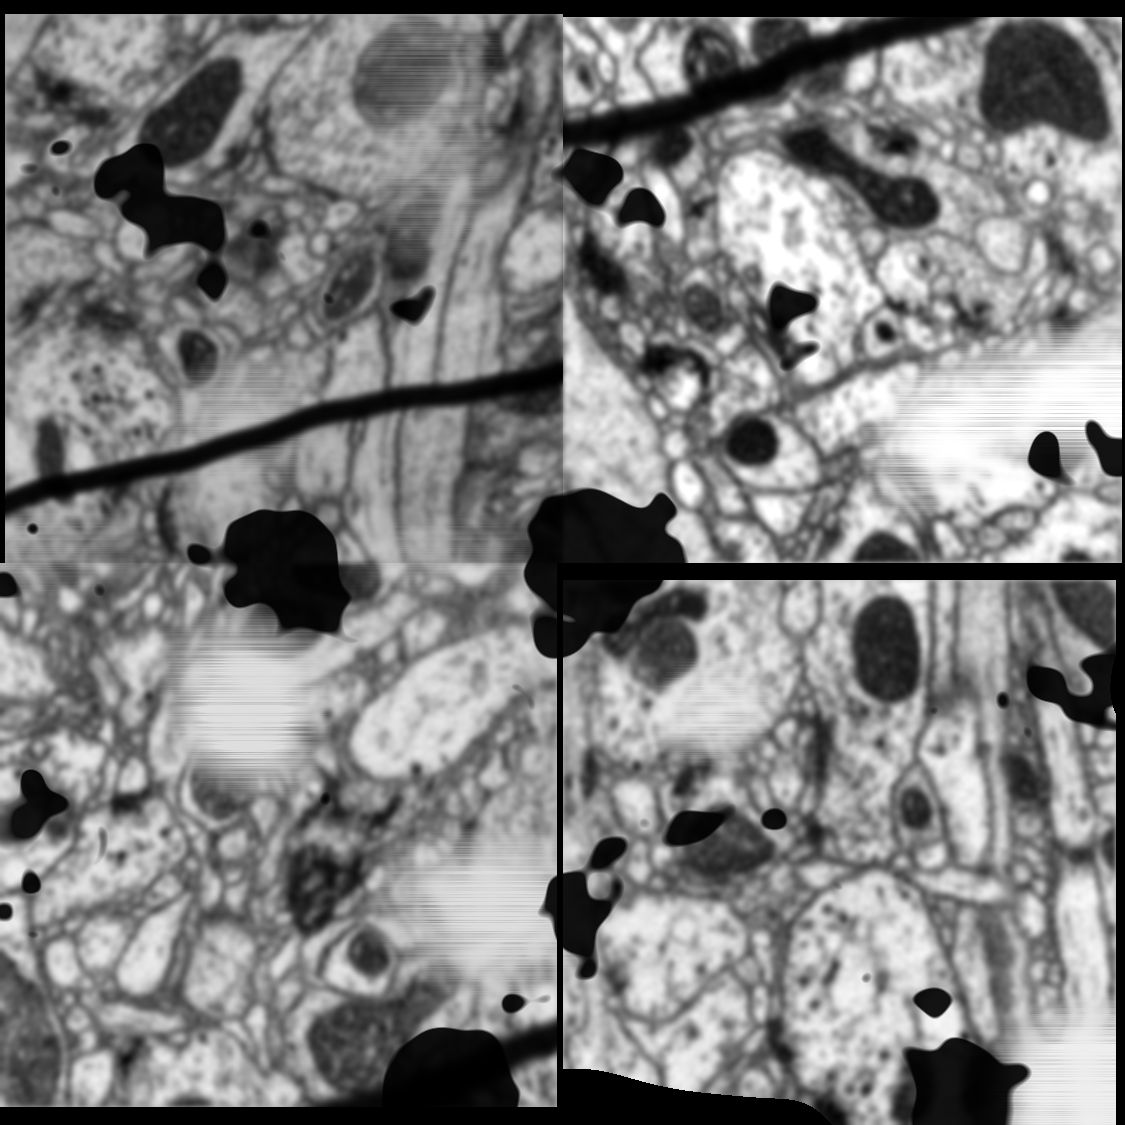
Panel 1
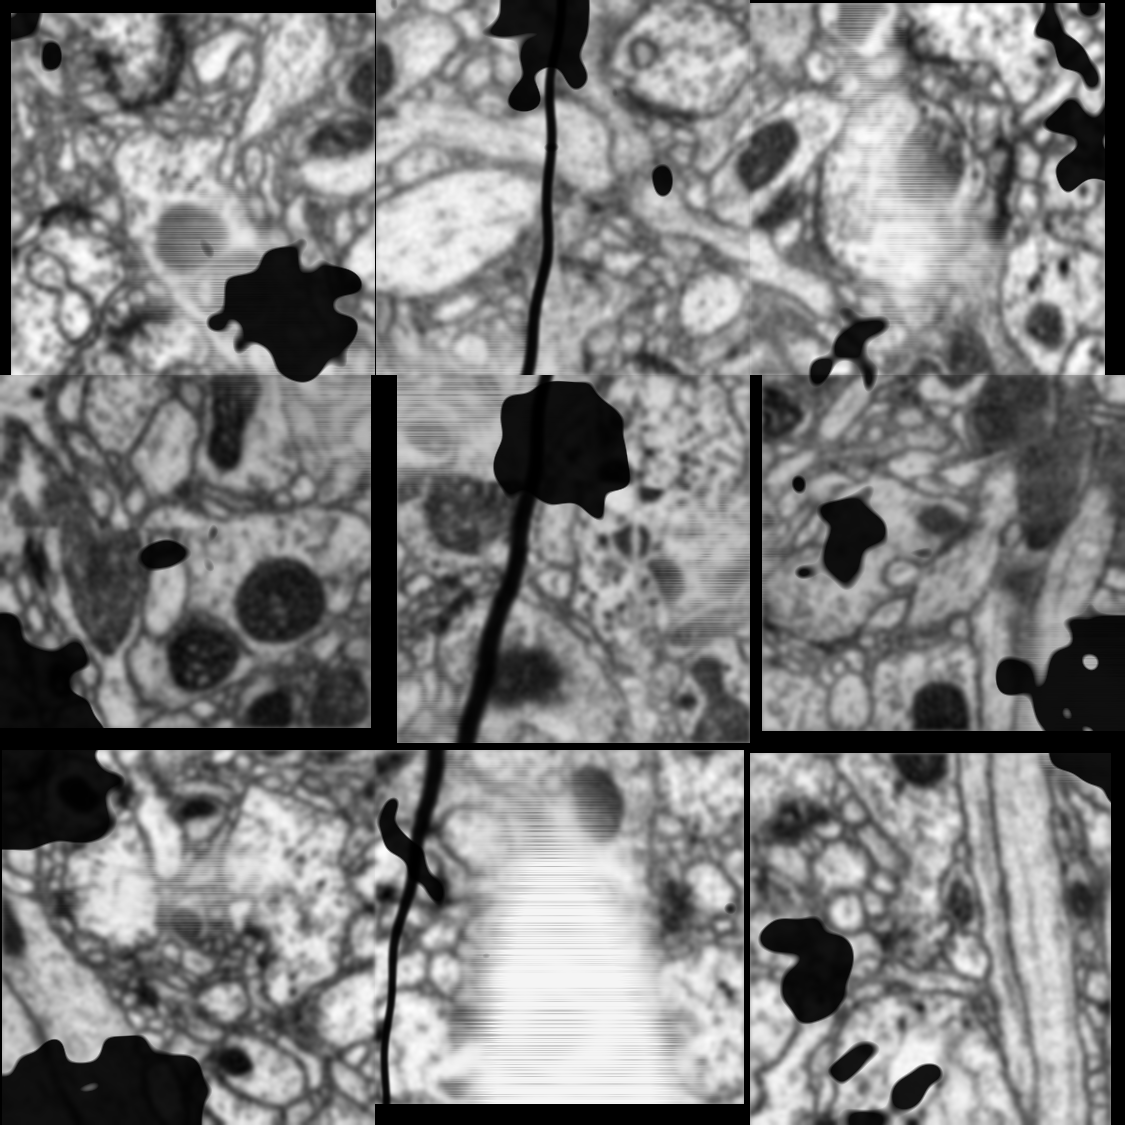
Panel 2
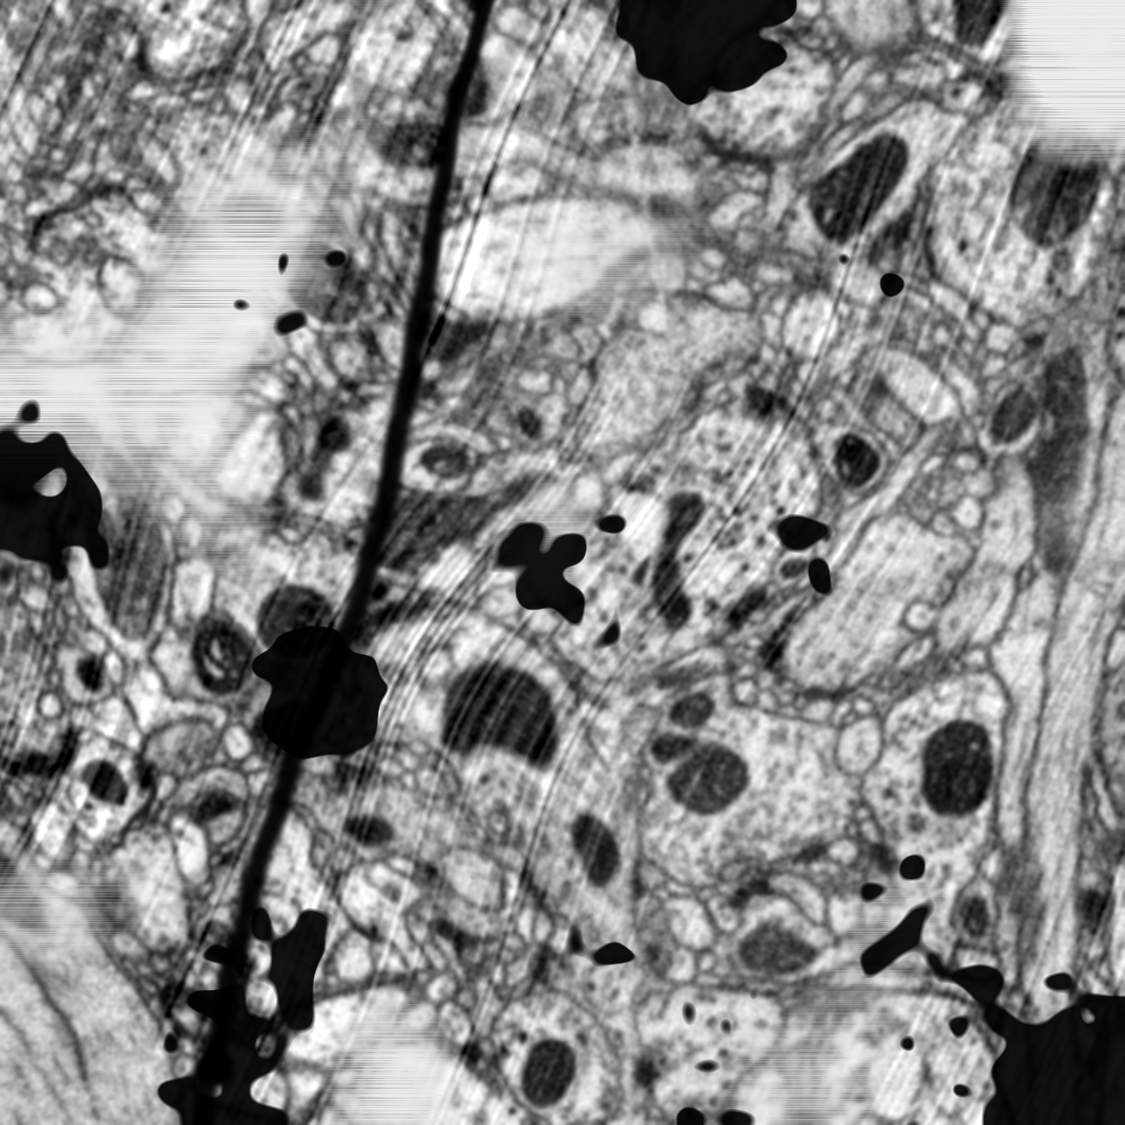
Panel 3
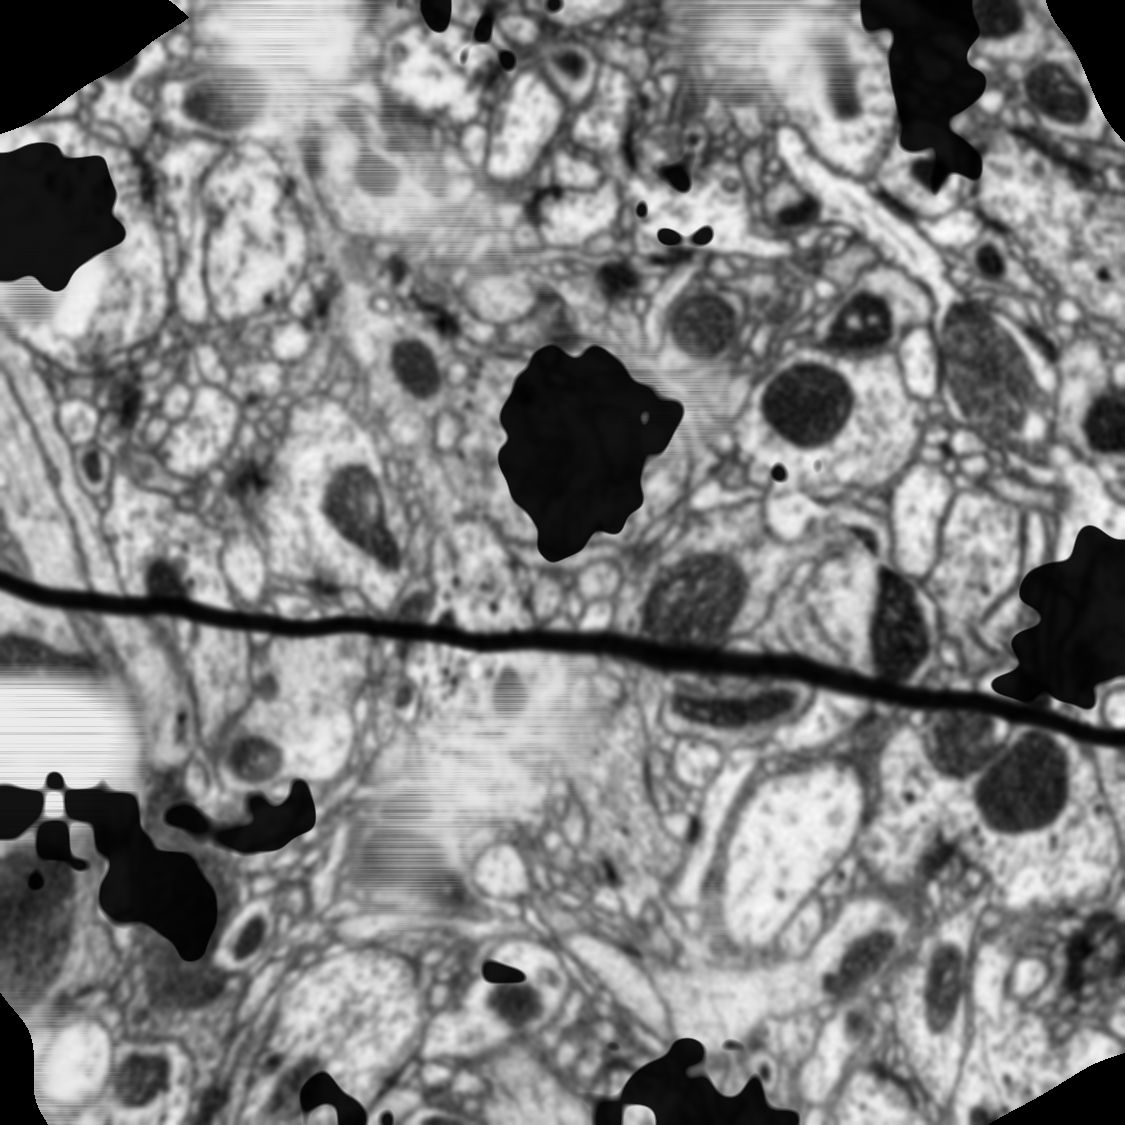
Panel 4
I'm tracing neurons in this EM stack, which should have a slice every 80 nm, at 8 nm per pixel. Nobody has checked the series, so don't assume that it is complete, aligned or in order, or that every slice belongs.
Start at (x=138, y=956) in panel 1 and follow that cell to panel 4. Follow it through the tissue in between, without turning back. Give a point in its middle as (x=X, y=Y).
(x=918, y=503)

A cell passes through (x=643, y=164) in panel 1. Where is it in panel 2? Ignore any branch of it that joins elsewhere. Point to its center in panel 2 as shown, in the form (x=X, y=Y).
(x=89, y=549)

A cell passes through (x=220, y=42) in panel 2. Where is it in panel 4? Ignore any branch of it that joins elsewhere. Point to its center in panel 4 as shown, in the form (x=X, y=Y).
(x=1028, y=976)

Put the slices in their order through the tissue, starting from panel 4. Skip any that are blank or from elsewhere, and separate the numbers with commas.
4, 2, 3, 1

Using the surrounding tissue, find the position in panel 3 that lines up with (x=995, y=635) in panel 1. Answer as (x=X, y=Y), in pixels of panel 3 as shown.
(x=1073, y=750)

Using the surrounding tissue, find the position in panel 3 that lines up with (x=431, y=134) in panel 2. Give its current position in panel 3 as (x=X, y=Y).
(x=523, y=160)

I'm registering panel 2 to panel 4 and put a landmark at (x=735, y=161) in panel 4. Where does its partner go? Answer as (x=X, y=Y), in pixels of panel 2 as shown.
(x=224, y=872)

